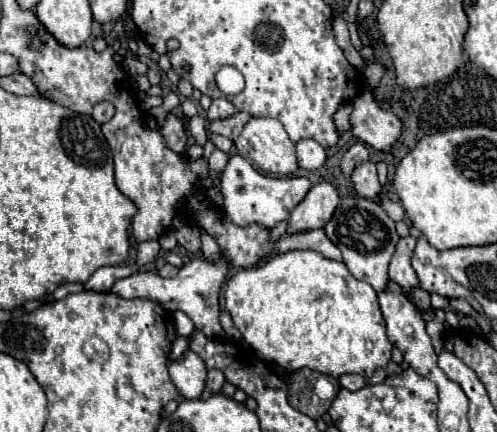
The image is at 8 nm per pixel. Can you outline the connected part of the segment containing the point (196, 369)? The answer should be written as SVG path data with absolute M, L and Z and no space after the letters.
M189 350L169 364L169 376L183 398L199 398L205 388L207 368L205 362Z

